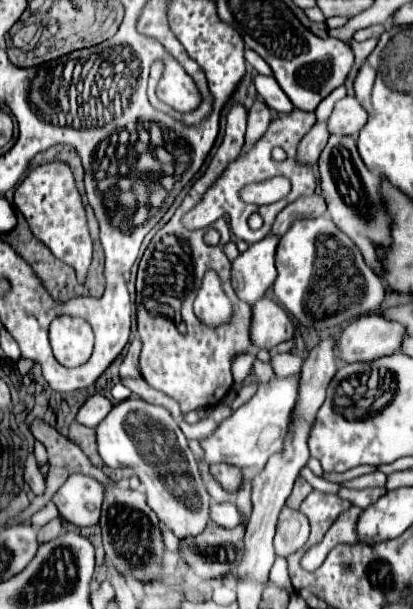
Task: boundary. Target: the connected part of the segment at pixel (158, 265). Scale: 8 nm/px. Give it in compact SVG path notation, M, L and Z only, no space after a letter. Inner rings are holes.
M234 105L228 113L228 125L222 147L212 157L204 175L192 185L192 189L176 209L174 217L154 235L138 267L136 309L138 309L138 333L142 339L140 373L150 387L176 399L184 415L196 411L198 407L214 407L222 403L224 395L230 391L234 383L230 371L232 357L240 351L252 349L248 333L252 311L244 301L236 297L230 285L230 259L224 255L220 245L210 247L204 243L204 235L210 229L190 233L180 223L188 207L196 205L202 199L208 185L212 185L218 179L218 175L226 169L226 165L238 157L244 145L244 133L246 133L246 109L242 105ZM206 271L218 273L222 289L230 297L232 325L220 325L220 329L206 329L206 325L200 325L200 319L194 315L192 303L198 295Z

